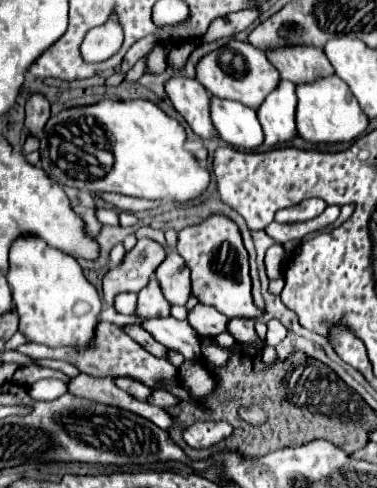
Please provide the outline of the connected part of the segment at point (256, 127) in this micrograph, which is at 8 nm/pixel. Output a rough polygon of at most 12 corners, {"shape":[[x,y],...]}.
{"shape":[[212,98],[218,136],[256,150],[264,132],[256,110]]}

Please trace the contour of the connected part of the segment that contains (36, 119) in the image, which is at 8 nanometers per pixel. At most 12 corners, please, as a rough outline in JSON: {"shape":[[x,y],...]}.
{"shape":[[40,94],[26,104],[26,130],[38,134],[50,118],[48,100]]}

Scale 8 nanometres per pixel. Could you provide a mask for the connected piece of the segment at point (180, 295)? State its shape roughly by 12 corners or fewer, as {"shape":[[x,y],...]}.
{"shape":[[178,252],[156,268],[156,280],[170,304],[190,298],[190,272]]}

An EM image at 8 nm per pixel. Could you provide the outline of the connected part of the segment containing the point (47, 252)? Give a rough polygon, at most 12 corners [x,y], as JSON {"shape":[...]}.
{"shape":[[20,238],[6,274],[26,342],[88,348],[102,300],[80,264]]}

